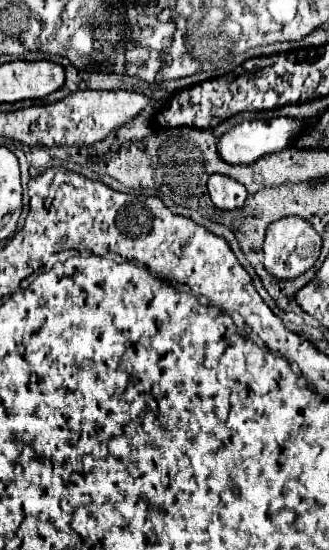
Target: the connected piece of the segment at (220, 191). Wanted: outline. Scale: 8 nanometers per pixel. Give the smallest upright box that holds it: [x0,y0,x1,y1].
[207,174,247,212]

